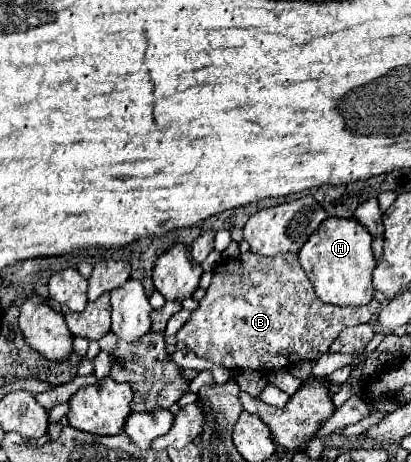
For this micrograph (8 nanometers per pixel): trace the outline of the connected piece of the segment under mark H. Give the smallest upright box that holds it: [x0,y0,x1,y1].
[299,219,375,307]

